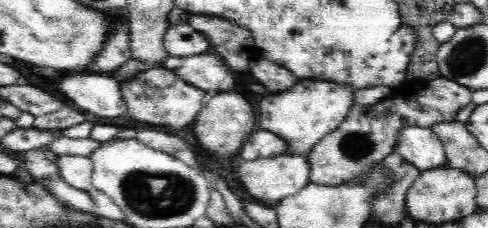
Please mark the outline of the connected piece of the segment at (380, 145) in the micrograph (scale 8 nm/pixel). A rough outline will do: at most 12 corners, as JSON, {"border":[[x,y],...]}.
{"border":[[440,77],[355,104],[307,154],[311,183],[363,182],[399,131],[453,121],[472,90]]}

